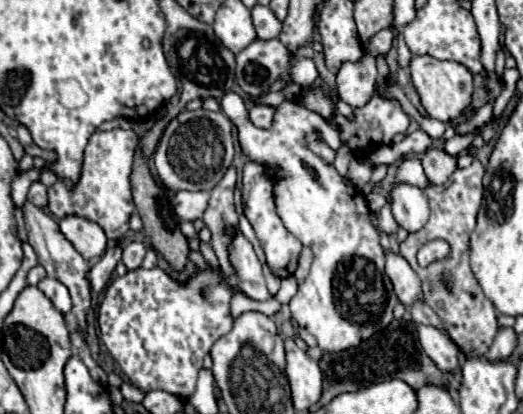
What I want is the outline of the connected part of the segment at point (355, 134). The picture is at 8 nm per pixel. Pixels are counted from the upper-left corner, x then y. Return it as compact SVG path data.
M376 85L376 93L374 97L370 99L370 103L366 103L364 107L360 109L354 109L354 121L348 121L344 119L342 115L336 115L332 119L332 123L340 125L342 133L340 133L340 139L344 143L348 143L354 151L360 151L360 153L370 153L376 149L376 145L386 145L392 141L392 137L396 133L404 133L408 129L408 123L410 123L410 117L398 107L398 103L394 101L386 101L380 97L380 91L382 91L382 85Z

